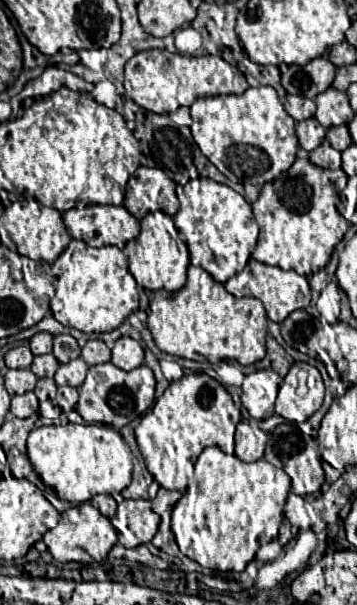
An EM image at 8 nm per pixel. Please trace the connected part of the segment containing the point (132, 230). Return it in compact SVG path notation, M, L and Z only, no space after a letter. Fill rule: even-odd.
M123 205L75 207L63 213L63 221L73 239L81 239L91 247L115 245L123 249L127 241L139 235L139 221Z

